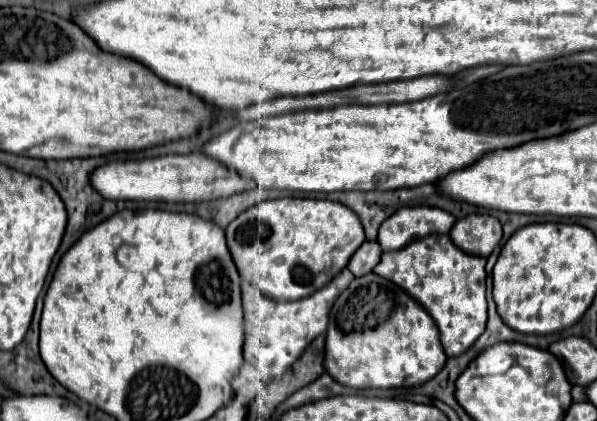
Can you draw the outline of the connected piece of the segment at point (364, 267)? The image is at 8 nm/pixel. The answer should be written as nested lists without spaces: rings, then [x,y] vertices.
[[[365,241],[355,255],[349,259],[349,271],[359,277],[359,275],[367,275],[373,271],[373,267],[379,263],[381,259],[381,247],[377,241]]]

